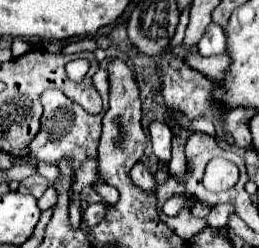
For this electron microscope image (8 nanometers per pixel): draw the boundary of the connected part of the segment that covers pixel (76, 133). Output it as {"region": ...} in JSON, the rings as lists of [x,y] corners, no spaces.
{"region":[[[46,90],[40,96],[40,102],[42,102],[44,114],[40,120],[40,132],[30,142],[28,156],[38,162],[48,162],[48,164],[58,164],[60,160],[66,158],[72,162],[72,174],[76,174],[86,160],[90,158],[98,160],[98,144],[100,144],[104,114],[88,114],[82,106],[64,98],[60,90]]]}

